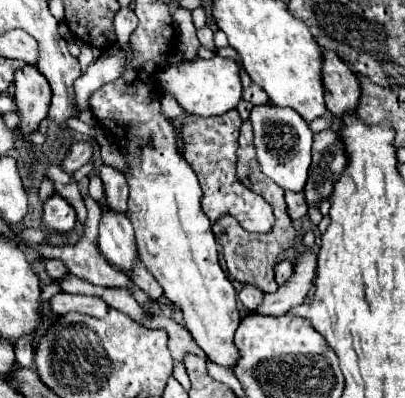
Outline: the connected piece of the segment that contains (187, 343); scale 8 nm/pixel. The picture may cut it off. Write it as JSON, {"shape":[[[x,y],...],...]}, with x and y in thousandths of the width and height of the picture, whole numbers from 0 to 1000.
{"shape":[[[393,791],[393,802],[373,796],[353,817],[358,822],[398,822],[398,827],[417,832],[417,857],[422,857],[417,872],[432,877],[432,882],[422,882],[422,897],[427,897],[432,912],[452,912],[452,897],[462,892],[462,882],[467,882],[467,892],[491,892],[491,897],[511,902],[506,882],[486,867],[486,857],[472,847],[472,837],[457,822],[447,822],[437,807]]]}

